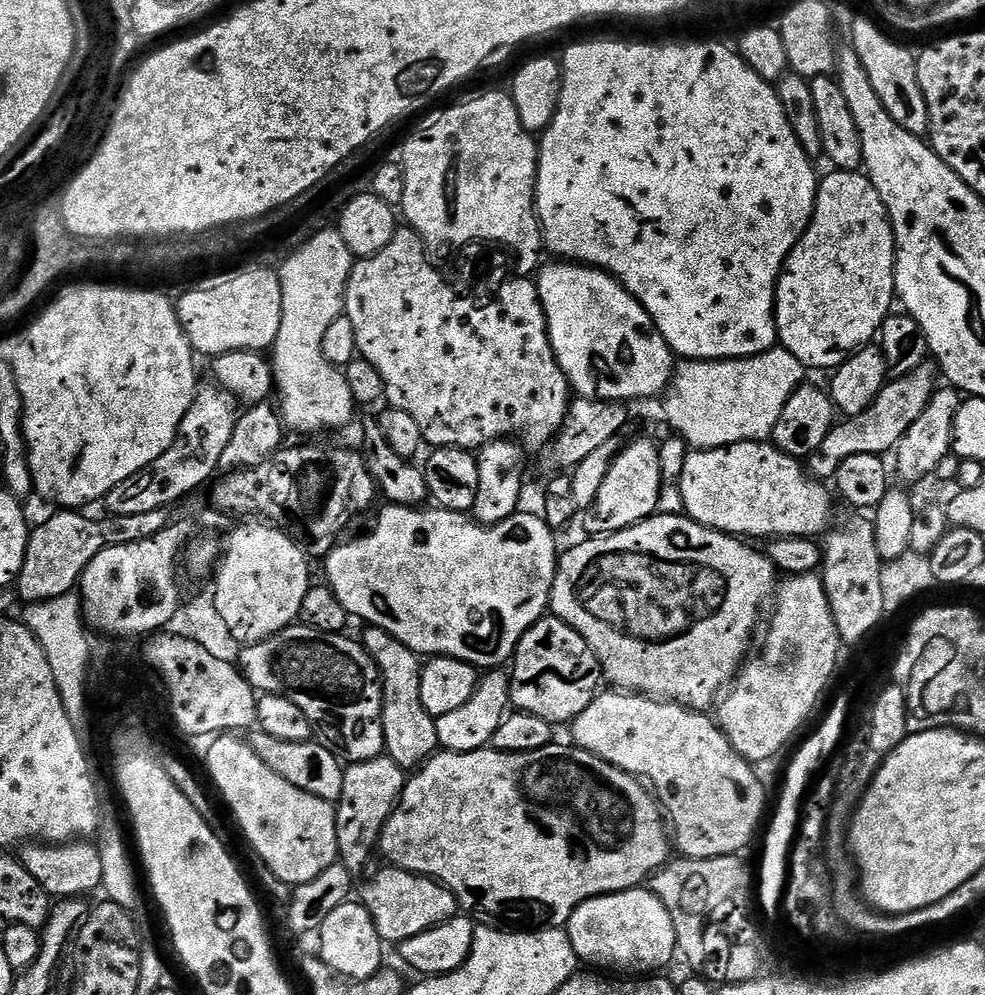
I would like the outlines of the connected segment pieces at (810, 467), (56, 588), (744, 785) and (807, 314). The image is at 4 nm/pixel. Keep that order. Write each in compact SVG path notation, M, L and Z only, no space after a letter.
M931 363L919 364L910 374L889 379L884 388L874 398L874 402L862 414L849 416L833 423L830 434L826 434L822 446L806 457L806 471L811 479L828 482L835 477L838 466L854 454L874 454L884 456L891 453L900 439L922 418L930 398L938 387L938 372Z
M162 507L156 511L147 511L146 514L120 515L109 517L108 520L94 520L88 515L73 509L61 509L58 514L50 517L29 533L26 560L23 562L22 570L19 572L19 578L15 583L17 597L24 600L23 603L36 603L38 601L48 601L50 598L61 597L73 591L78 584L81 574L86 566L102 550L112 545L128 545L130 542L151 540L152 536L161 532L171 521L171 509Z
M604 690L596 695L590 706L586 706L586 710L571 721L575 747L585 748L590 754L618 766L631 776L647 781L659 807L670 821L674 848L680 851L677 853L681 857L713 860L716 856L743 853L756 827L758 832L766 816L764 784L756 777L757 769L734 751L719 723L703 711L684 708L663 698L629 694L623 690L608 691L612 692Z
M843 170L829 171L829 176L819 181L816 189L816 205L812 211L812 220L808 224L807 230L802 234L802 238L794 246L794 250L786 258L784 268L780 272L780 280L776 283L776 335L779 343L798 362L804 364L805 369L828 368L835 370L852 355L853 352L860 351L861 348L871 345L877 339L880 327L884 324L884 319L893 311L892 300L897 299L896 295L896 239L892 233L892 223L888 220L888 211L878 198L878 190L868 181L867 175L863 171L846 172Z

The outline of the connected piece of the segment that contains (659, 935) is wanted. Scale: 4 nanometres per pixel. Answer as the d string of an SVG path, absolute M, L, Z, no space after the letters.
M644 886L584 900L572 911L566 931L577 961L585 960L596 970L625 968L628 974L648 974L651 968L666 967L678 952L670 910Z

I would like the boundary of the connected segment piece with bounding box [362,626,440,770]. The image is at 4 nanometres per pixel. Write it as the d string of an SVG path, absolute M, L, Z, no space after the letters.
M371 626L363 630L363 646L380 671L384 751L390 759L398 762L400 768L415 770L431 756L435 756L440 748L435 719L428 713L426 706L422 706L421 657L414 650L402 646L402 642L398 642L398 638L386 630Z

